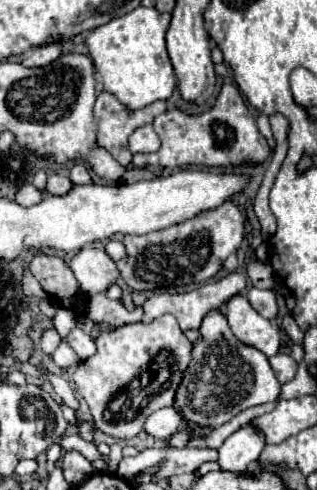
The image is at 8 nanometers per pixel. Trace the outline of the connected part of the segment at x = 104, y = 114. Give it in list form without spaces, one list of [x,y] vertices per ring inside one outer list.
[[[102,91],[94,105],[94,117],[98,123],[98,145],[110,151],[110,155],[124,167],[132,163],[132,153],[128,151],[128,137],[138,127],[154,121],[158,113],[166,111],[166,101],[156,101],[144,109],[130,111],[112,93]]]

